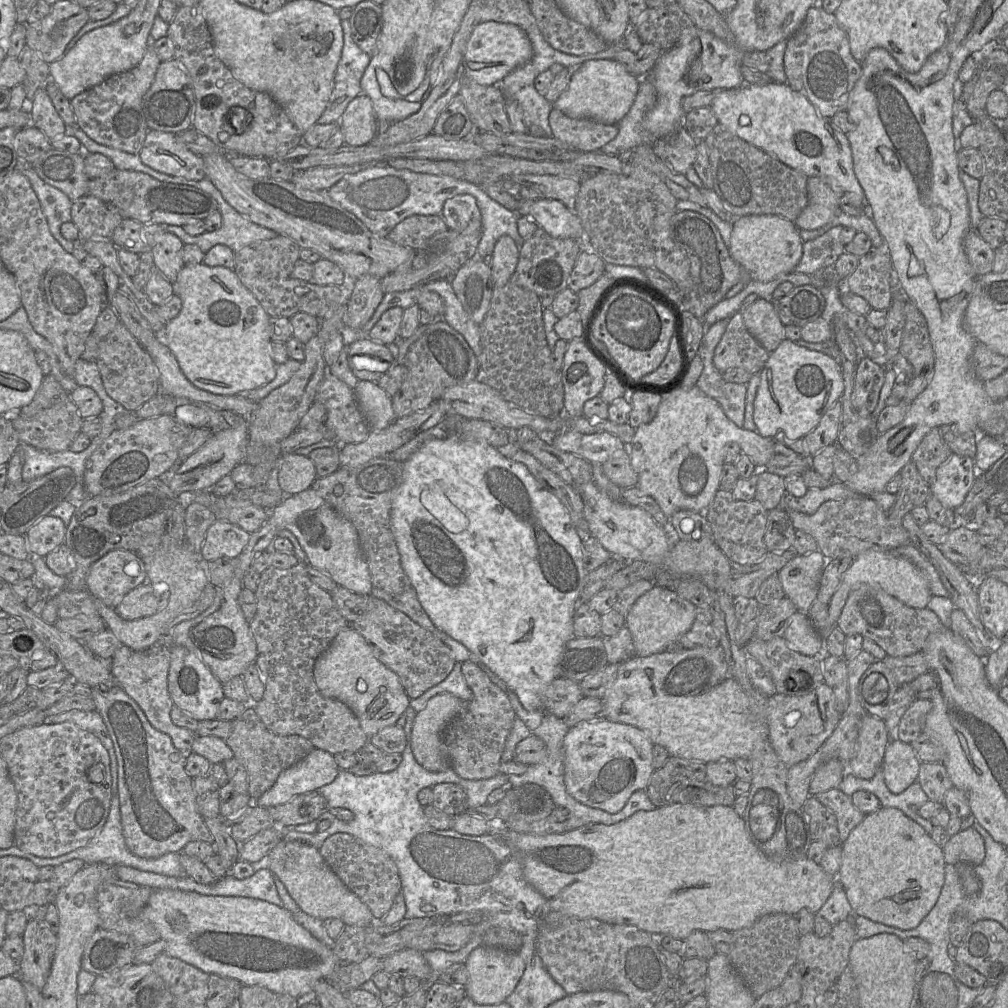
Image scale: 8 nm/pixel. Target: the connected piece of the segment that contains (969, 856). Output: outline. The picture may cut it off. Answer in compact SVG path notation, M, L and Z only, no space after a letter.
M973 827L951 836L942 850L946 864L966 862L978 866L985 858L984 840Z

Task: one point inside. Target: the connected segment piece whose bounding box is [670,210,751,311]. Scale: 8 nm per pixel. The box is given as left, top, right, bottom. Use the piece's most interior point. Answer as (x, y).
(713, 272)

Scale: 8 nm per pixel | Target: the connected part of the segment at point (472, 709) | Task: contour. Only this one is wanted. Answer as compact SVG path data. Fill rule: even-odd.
M462 663L462 674L472 691L472 699L455 716L443 732L443 744L449 766L461 778L469 780L488 779L500 771L501 757L516 714L506 692L492 683L488 675L476 664Z

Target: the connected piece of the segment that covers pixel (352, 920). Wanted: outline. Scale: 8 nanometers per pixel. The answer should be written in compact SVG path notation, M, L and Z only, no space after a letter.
M281 840L267 855L265 864L308 915L323 921L339 918L345 925L369 926L377 922L369 907L334 873L317 848L297 841Z

